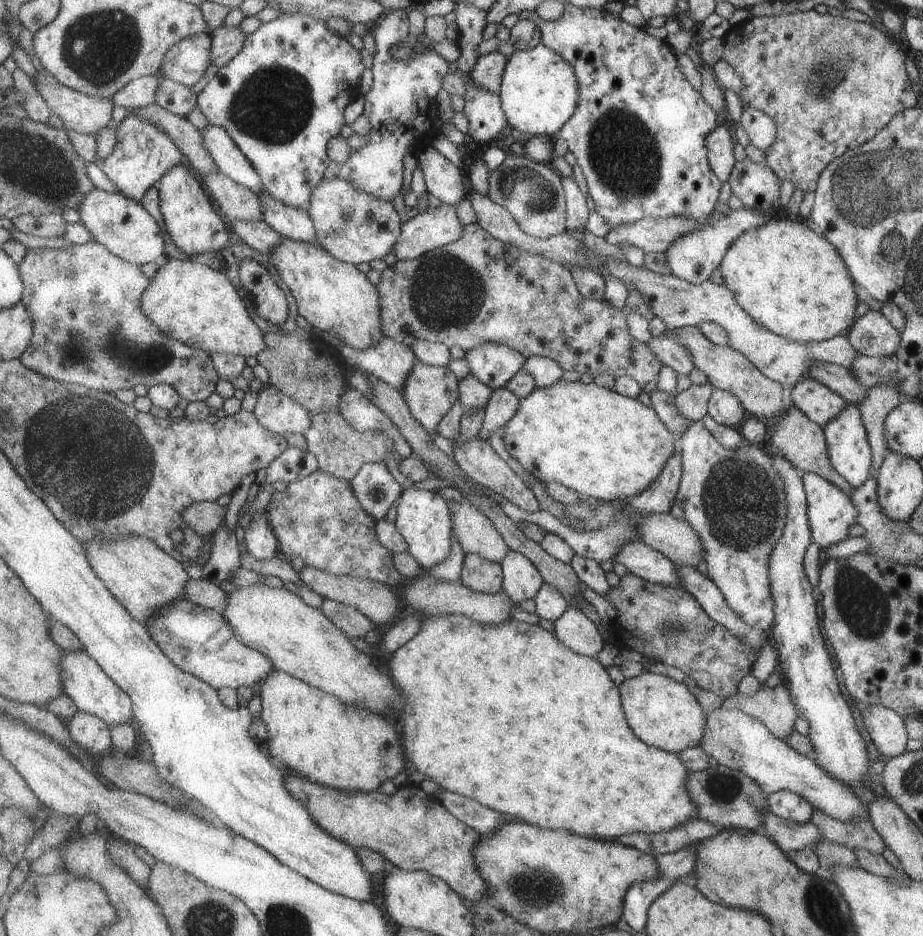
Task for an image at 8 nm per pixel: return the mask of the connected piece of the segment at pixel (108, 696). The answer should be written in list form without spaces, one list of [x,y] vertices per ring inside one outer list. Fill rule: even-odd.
[[[85,650],[64,652],[62,659],[64,692],[73,698],[80,711],[97,716],[110,728],[136,719],[131,696],[120,688]]]

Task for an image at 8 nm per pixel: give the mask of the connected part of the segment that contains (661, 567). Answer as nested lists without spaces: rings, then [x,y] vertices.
[[[642,541],[629,542],[612,560],[623,564],[630,574],[652,584],[663,587],[681,586],[674,565]]]

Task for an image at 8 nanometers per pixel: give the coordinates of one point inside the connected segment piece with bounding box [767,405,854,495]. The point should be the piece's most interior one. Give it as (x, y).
(798, 440)

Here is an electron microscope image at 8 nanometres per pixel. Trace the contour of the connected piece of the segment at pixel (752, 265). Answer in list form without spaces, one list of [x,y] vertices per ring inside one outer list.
[[[797,217],[784,218],[783,220],[768,220],[766,224],[760,225],[755,229],[748,229],[743,232],[727,248],[722,262],[720,263],[721,273],[726,288],[732,293],[735,303],[741,308],[755,323],[763,326],[767,331],[781,336],[789,341],[799,341],[807,343],[810,341],[825,341],[835,337],[839,332],[847,331],[855,320],[855,308],[858,305],[857,296],[855,296],[855,286],[848,274],[847,268],[841,259],[841,256],[835,251],[835,248],[815,231],[808,228],[803,219]]]

